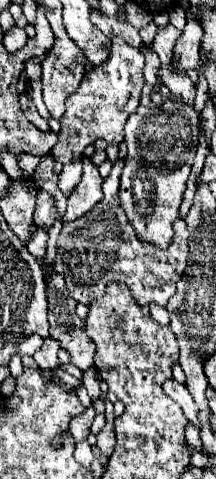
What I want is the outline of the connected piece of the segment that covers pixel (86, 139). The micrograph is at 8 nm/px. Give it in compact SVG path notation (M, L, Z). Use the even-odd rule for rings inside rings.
M113 37L113 49L105 63L97 65L93 71L87 71L79 89L67 99L67 113L61 117L61 133L57 145L51 149L55 161L71 163L83 155L85 145L91 145L97 139L119 145L123 141L123 125L127 117L139 107L145 57L139 49L129 47L123 39Z

